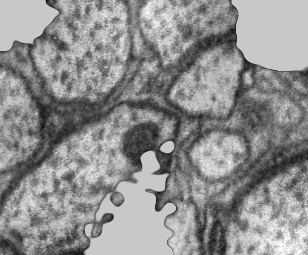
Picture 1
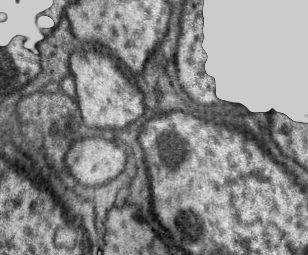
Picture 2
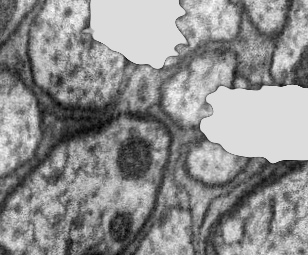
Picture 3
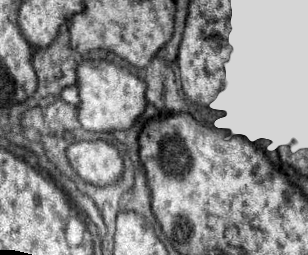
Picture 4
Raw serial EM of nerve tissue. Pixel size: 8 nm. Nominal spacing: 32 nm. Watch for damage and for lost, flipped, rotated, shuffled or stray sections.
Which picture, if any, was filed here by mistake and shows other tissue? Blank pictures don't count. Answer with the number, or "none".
none

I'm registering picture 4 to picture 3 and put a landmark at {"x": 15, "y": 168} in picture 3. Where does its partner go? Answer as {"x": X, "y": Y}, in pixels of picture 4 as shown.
{"x": 299, "y": 169}

